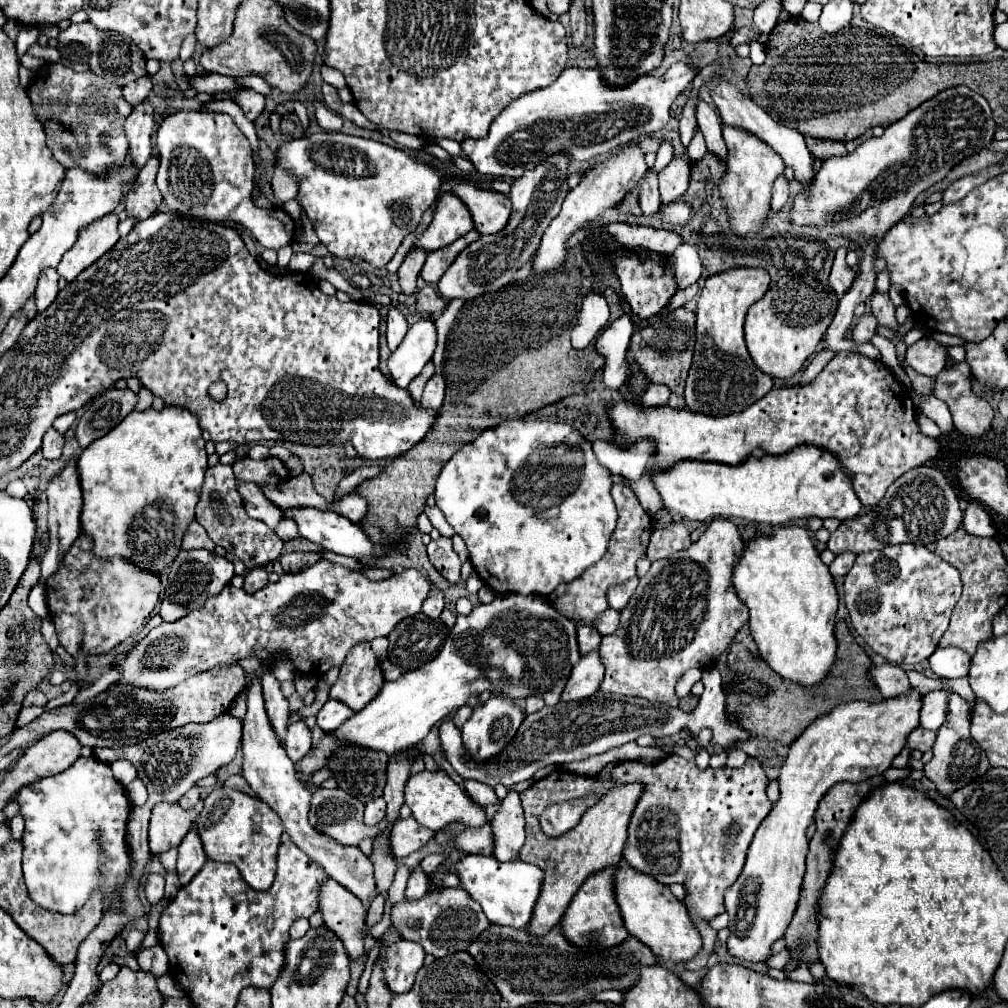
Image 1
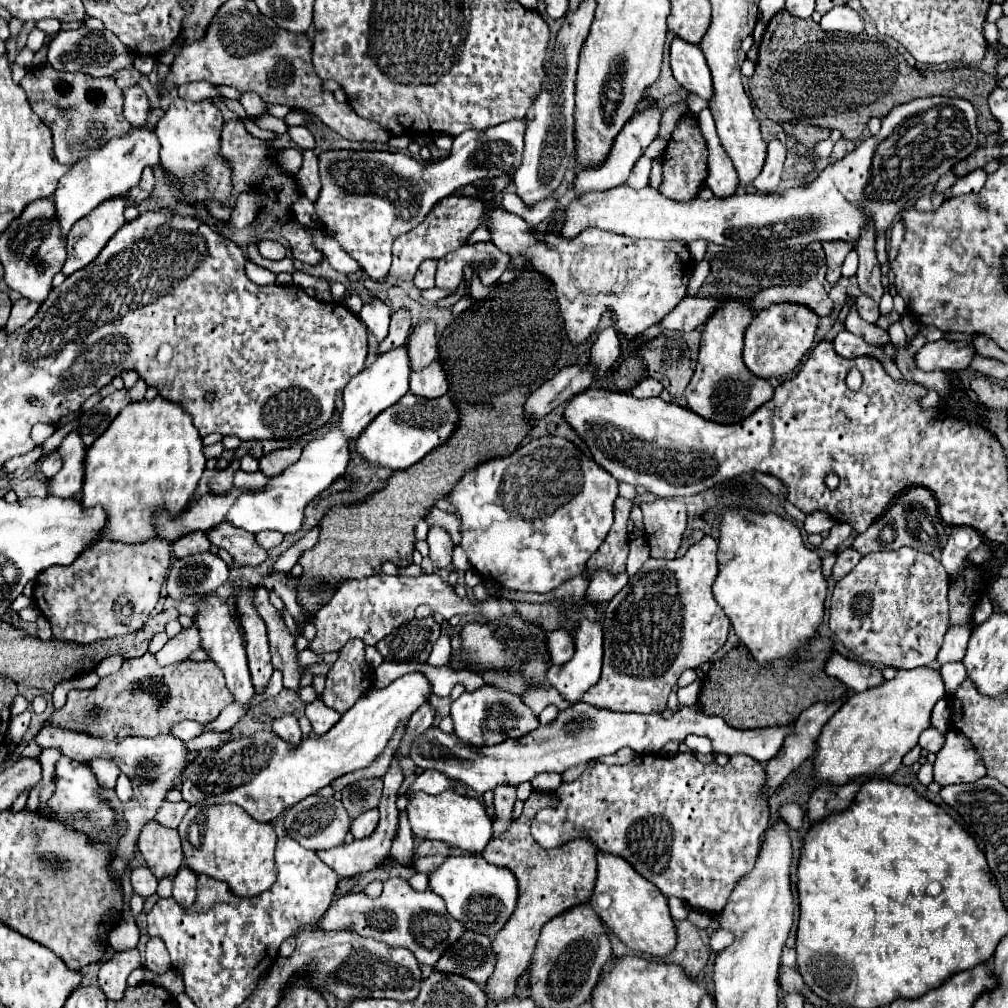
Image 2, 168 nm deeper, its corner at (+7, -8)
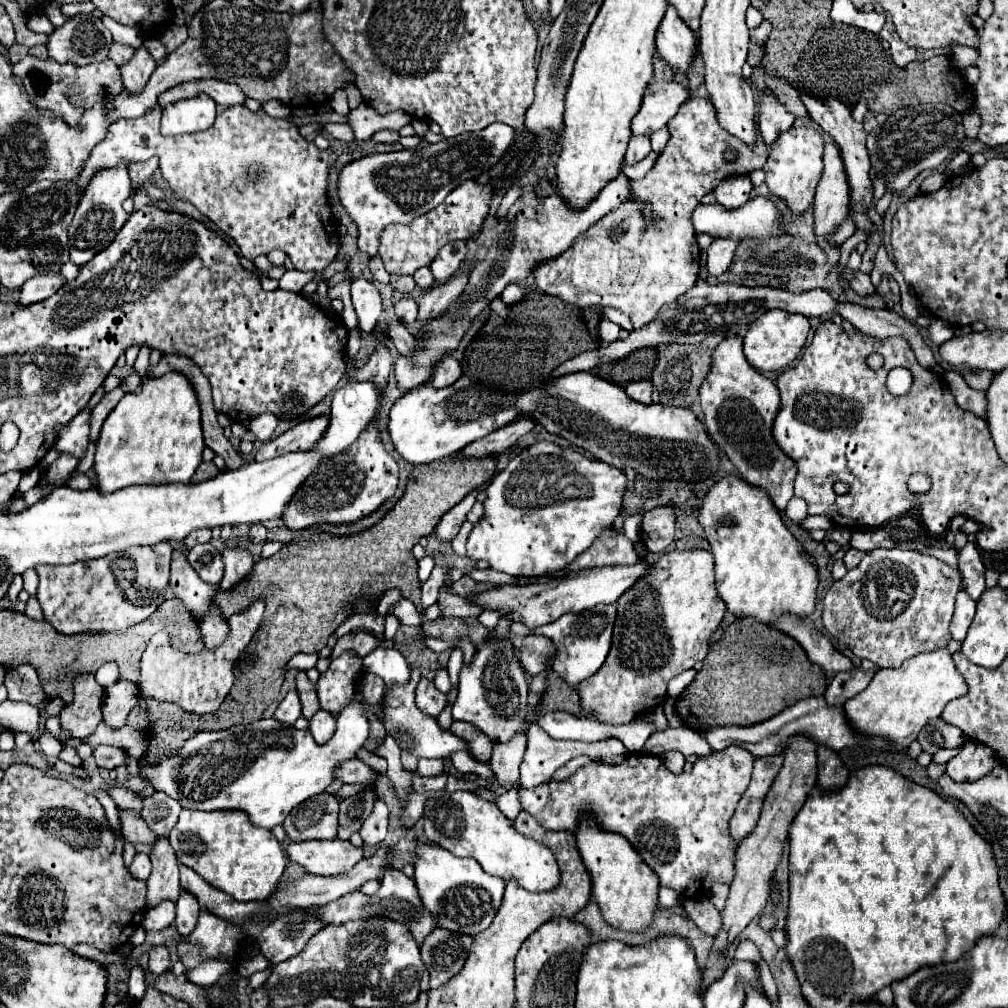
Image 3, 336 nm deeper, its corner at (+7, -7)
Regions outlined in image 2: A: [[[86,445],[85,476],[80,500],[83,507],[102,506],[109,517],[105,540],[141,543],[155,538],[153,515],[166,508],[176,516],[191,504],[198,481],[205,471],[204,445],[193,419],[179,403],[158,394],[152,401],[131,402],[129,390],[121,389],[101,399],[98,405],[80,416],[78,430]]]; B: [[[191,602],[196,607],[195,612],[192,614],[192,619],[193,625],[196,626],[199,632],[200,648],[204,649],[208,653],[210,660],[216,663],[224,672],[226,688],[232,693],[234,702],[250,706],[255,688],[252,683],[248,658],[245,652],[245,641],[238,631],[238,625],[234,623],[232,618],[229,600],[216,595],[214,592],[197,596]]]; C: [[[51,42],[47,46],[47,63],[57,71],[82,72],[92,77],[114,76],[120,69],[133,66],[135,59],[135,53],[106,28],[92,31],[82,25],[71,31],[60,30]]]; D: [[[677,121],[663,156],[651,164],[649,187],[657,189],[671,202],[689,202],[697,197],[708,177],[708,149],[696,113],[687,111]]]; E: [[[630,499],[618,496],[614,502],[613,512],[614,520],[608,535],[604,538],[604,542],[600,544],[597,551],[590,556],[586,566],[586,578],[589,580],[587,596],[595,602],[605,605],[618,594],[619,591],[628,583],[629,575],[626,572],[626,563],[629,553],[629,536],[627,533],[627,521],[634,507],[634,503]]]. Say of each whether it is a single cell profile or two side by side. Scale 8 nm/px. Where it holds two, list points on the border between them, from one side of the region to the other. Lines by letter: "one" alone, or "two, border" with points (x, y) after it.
A: two, border (131, 402), (126, 404), (117, 413), (109, 425), (87, 448)
B: one
C: one
D: two, border (660, 159), (661, 180), (657, 186), (658, 189)
E: two, border (625, 570), (612, 573), (606, 569), (598, 568), (588, 578)

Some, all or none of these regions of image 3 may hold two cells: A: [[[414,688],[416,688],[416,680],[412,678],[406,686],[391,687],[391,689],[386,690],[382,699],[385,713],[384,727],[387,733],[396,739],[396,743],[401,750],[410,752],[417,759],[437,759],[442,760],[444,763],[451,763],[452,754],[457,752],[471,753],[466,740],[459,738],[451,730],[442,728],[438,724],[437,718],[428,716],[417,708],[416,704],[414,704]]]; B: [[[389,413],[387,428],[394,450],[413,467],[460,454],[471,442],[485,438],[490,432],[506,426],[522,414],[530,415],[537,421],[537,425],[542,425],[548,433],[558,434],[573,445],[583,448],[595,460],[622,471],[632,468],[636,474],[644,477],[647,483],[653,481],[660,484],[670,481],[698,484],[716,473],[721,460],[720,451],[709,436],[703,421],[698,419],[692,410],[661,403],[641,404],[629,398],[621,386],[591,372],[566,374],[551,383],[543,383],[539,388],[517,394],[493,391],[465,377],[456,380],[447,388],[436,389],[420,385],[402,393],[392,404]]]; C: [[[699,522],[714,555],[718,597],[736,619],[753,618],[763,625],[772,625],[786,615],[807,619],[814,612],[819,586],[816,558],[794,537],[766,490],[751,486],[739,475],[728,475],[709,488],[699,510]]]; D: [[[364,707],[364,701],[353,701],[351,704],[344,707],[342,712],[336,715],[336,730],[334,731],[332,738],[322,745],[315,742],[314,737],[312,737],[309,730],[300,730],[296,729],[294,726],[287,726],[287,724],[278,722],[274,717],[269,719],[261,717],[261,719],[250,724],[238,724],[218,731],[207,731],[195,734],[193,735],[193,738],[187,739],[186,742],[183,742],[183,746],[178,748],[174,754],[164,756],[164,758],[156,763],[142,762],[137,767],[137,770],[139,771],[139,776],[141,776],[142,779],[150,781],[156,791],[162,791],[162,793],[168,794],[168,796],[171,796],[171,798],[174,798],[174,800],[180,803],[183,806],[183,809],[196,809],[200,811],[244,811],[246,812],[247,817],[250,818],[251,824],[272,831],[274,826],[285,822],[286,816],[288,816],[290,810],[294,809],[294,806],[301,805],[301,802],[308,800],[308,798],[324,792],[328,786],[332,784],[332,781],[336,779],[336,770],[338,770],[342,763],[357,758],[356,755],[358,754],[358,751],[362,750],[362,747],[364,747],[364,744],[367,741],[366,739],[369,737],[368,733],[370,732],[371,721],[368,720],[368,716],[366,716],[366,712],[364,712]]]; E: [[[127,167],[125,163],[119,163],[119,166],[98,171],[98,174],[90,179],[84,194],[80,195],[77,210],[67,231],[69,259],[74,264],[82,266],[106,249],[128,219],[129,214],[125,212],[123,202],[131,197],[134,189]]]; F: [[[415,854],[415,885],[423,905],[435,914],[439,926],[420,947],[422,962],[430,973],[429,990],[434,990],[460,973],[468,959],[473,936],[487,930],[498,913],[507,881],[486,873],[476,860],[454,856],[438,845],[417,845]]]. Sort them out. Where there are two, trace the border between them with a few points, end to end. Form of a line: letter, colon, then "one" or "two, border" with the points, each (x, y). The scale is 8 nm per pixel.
A: one
B: one
C: one
D: one
E: one
F: two, border (438, 927), (467, 933), (472, 937)

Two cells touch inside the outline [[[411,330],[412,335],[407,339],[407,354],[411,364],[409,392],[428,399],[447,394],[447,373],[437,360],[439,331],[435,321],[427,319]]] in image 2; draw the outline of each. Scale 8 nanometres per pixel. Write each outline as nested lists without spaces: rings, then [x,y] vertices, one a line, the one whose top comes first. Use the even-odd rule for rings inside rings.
[[[427,319],[413,326],[412,335],[407,339],[407,354],[411,368],[423,369],[437,360],[437,340],[439,331],[435,321]]]
[[[439,360],[432,361],[430,365],[415,371],[410,370],[409,392],[420,397],[434,399],[449,392],[447,373]]]

